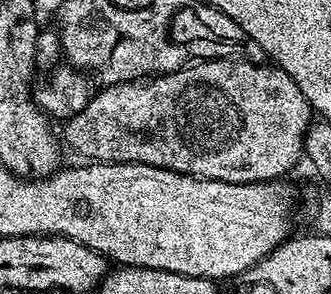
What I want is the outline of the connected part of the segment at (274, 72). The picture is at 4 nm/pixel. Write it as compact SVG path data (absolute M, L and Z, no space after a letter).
M214 58L212 60L197 60L192 64L186 64L180 70L172 70L170 74L154 74L152 78L138 80L136 82L120 82L114 86L107 86L98 89L93 97L89 99L88 104L83 108L83 112L79 112L74 118L68 119L64 123L65 138L63 136L64 145L70 146L77 154L82 154L82 159L92 160L94 162L138 162L139 164L147 164L155 168L163 168L164 170L174 170L180 174L190 174L193 178L210 178L211 180L219 180L220 182L271 182L274 180L284 179L285 173L296 164L297 161L302 161L303 151L305 149L305 134L311 123L311 107L307 99L303 96L303 92L299 92L299 84L295 84L295 80L291 76L287 76L287 72L283 72L276 66L276 64L258 64L250 62L244 58Z

